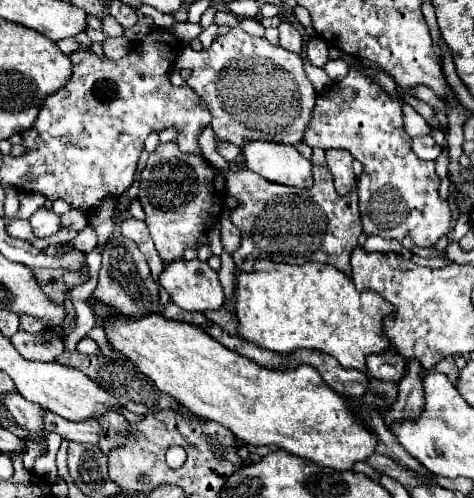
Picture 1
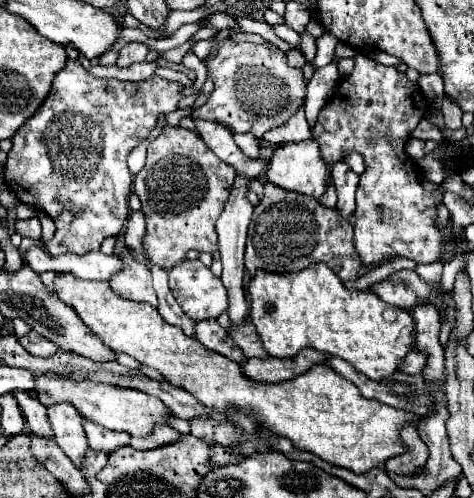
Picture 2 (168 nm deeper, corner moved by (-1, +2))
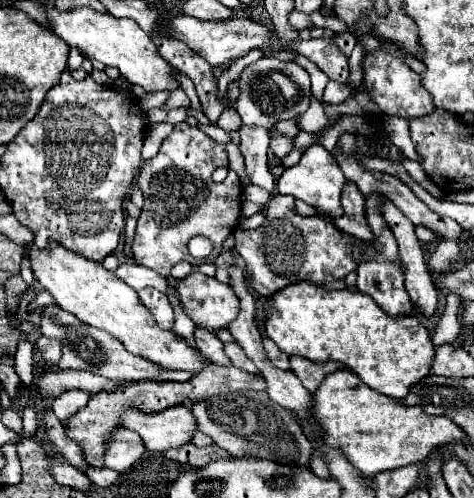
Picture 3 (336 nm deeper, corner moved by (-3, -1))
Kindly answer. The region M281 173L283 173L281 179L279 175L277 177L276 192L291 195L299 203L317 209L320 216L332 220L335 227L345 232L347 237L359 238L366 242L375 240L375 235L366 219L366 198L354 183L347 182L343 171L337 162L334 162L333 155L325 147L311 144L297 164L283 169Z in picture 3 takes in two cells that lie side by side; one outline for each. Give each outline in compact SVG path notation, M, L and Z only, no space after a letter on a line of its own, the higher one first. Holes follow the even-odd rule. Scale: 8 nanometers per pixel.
M311 144L297 164L283 169L281 173L283 173L281 179L279 175L277 177L276 192L293 196L299 203L310 205L310 207L317 209L320 216L330 220L337 219L344 214L341 197L347 185L347 178L337 162L334 162L331 152L322 145Z
M347 182L341 197L344 214L332 220L337 229L347 234L347 237L359 238L362 241L372 242L375 235L366 219L366 198L354 186Z

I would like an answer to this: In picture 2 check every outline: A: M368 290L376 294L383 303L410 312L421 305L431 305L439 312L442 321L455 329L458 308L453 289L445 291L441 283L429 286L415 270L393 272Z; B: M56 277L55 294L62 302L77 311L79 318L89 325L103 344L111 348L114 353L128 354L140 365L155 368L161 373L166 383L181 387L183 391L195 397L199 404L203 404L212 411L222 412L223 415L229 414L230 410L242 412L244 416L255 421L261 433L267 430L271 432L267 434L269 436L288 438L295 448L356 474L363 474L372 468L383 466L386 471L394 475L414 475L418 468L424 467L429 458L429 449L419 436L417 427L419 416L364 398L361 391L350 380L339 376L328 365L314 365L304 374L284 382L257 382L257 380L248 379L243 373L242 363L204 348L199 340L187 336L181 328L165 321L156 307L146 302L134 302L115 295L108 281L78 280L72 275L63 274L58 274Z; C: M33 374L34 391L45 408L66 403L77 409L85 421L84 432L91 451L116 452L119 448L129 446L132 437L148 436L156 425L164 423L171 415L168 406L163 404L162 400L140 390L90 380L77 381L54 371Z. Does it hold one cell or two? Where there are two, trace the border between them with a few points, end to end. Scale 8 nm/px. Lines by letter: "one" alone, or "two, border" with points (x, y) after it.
A: one
B: two, border (416, 426), (405, 423), (399, 429), (398, 435), (403, 450), (389, 457), (383, 465)
C: two, border (85, 422), (88, 420), (111, 429), (125, 431), (131, 437)

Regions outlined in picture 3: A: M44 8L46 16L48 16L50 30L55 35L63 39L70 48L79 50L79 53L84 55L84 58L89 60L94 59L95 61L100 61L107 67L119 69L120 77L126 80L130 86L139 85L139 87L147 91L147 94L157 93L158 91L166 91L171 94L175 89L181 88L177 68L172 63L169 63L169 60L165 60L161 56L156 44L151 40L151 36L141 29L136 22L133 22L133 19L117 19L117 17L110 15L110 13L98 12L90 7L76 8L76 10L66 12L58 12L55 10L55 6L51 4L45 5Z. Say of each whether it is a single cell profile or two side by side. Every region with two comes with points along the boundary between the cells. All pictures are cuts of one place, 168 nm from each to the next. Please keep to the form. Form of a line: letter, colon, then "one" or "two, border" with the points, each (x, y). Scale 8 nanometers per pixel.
A: one

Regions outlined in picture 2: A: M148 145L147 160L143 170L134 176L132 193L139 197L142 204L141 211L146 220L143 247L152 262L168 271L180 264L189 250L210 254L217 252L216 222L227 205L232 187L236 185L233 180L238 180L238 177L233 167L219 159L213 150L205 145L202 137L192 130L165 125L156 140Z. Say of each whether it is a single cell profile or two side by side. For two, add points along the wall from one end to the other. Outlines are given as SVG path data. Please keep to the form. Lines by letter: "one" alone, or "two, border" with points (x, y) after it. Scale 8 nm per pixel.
A: one

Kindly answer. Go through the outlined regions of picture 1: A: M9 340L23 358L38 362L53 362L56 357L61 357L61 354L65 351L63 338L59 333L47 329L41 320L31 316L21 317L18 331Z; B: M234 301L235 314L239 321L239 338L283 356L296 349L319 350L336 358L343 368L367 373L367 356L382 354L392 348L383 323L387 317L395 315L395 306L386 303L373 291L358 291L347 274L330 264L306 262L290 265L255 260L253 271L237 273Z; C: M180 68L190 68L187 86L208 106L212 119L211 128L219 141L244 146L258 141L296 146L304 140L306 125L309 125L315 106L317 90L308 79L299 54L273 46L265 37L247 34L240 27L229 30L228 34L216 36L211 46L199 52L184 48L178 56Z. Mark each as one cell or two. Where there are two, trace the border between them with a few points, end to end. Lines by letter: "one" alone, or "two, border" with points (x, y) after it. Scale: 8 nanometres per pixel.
A: two, border (18, 329), (29, 332), (47, 329)
B: one
C: one

